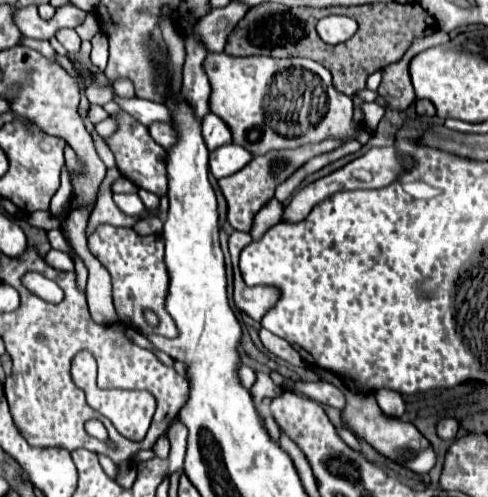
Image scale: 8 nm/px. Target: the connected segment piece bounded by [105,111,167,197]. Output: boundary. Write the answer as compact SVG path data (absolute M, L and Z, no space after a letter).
M117 111L111 117L117 121L117 129L113 135L109 135L105 139L105 143L113 151L115 163L119 167L121 175L131 179L137 187L143 187L143 189L155 193L157 197L163 197L167 193L167 171L165 171L167 151L151 139L147 127L143 127L137 119L131 119L131 115L127 115L125 111Z

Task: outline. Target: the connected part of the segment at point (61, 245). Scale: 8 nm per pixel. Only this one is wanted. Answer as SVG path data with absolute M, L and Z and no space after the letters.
M53 229L48 231L47 236L53 249L65 252L72 258L70 247L67 244L60 229Z

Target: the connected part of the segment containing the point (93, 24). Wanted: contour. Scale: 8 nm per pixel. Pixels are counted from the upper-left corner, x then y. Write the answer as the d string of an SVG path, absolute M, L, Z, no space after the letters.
M87 17L87 19L85 19L85 23L83 23L83 25L79 25L75 31L79 33L79 37L81 37L81 39L91 39L91 37L97 33L97 29L99 29L97 19L95 19L95 17Z

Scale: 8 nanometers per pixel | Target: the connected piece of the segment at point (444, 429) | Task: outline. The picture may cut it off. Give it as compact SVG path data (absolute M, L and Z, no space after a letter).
M441 419L441 421L435 425L435 429L437 429L437 435L439 435L441 439L455 439L455 435L457 435L457 431L459 431L459 423L457 423L455 419Z

